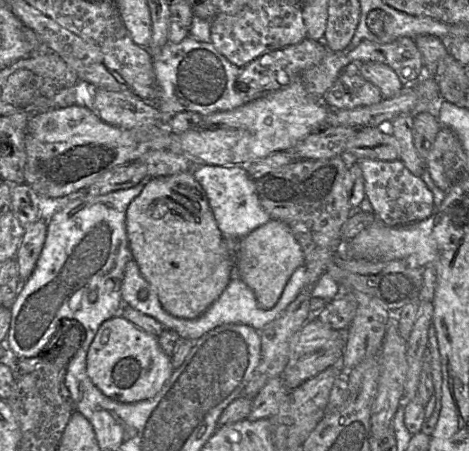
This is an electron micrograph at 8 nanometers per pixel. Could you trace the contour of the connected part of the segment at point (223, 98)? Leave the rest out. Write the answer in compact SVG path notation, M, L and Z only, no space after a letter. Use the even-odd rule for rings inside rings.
M191 36L181 42L168 42L152 56L153 69L158 87L156 107L166 118L182 111L206 116L215 112L229 111L256 100L266 93L239 96L234 85L242 68L229 62L211 42L200 42Z

